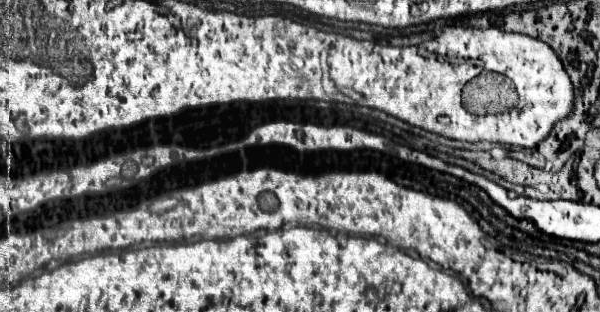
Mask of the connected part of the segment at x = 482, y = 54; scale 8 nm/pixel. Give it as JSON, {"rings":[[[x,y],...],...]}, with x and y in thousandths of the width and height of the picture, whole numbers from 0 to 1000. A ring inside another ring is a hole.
{"rings":[[[773,77],[765,87],[752,80],[720,128],[693,151],[650,151],[650,144],[623,138],[623,131],[593,131],[583,119],[563,119],[547,151],[547,208],[550,208],[550,253],[553,253],[553,234],[567,234],[567,260],[583,247],[583,272],[607,317],[603,337],[633,349],[653,375],[663,375],[710,420],[720,420],[750,446],[783,452],[783,458],[820,452],[820,458],[840,458],[840,465],[860,465],[860,471],[893,471],[917,433],[917,420],[923,413],[923,394],[957,362],[957,272],[950,240],[940,221],[940,202],[923,170],[923,157],[900,125],[887,125],[867,106],[847,106],[830,87],[817,87],[803,99],[803,93],[778,87]],[[803,228],[827,228],[857,260],[867,324],[853,356],[833,362],[833,369],[783,369],[777,349],[770,349],[770,330],[767,330],[770,279]]]}

